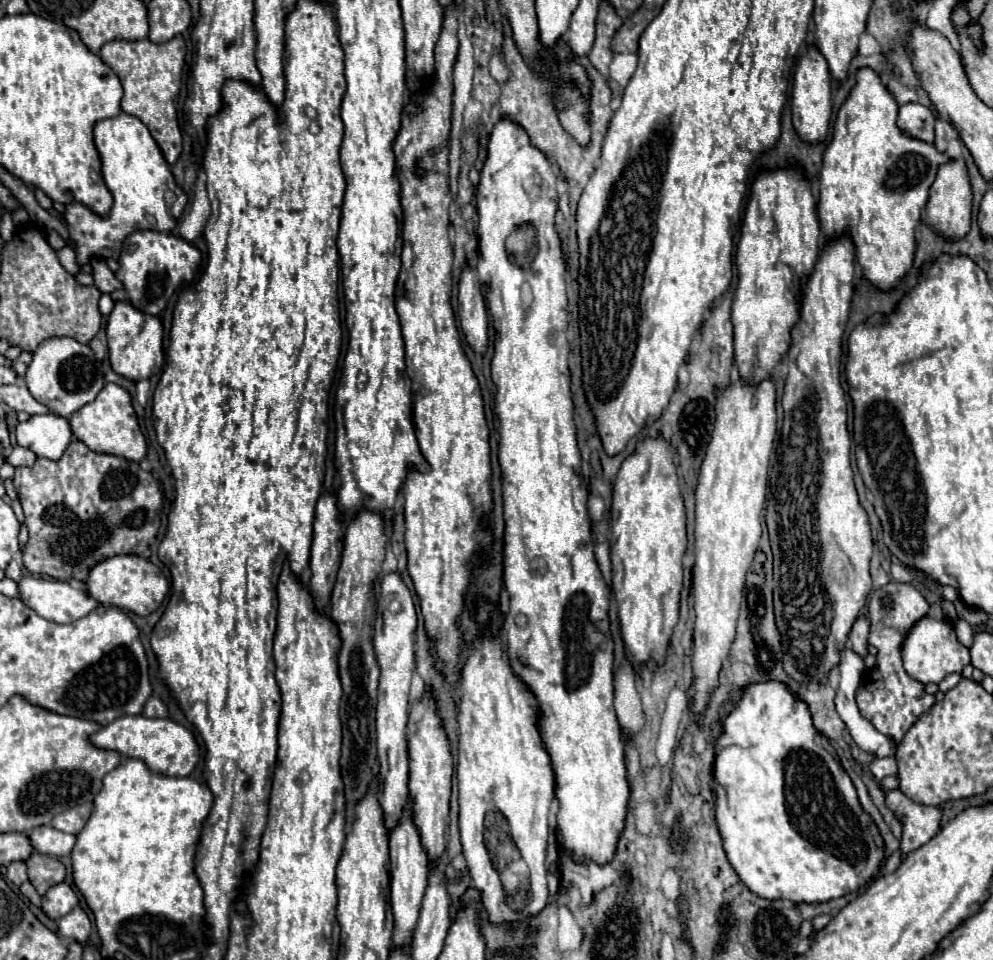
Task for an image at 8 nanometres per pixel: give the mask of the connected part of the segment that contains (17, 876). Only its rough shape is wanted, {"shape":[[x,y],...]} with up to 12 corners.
{"shape":[[11,862],[7,878],[21,886],[27,880],[25,862]]}

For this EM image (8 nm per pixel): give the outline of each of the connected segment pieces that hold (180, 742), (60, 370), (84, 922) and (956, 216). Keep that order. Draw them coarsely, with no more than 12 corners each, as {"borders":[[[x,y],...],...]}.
{"borders":[[[119,716],[89,736],[155,774],[189,776],[193,734],[171,720]],[[45,340],[25,372],[31,396],[71,418],[105,386],[87,344]],[[79,906],[59,920],[59,936],[83,944],[91,922]],[[963,160],[937,172],[925,224],[961,240],[971,226]]]}

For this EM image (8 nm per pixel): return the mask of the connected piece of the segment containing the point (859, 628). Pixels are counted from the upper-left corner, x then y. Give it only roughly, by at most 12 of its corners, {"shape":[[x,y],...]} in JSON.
{"shape":[[859,616],[849,634],[853,652],[867,656],[869,624]]}

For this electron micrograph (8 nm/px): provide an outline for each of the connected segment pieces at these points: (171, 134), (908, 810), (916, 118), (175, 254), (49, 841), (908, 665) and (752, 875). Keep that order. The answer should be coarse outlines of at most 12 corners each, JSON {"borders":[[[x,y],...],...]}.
{"borders":[[[183,38],[113,40],[99,56],[121,110],[149,128],[167,164],[183,150]],[[899,788],[885,804],[903,824],[903,856],[937,834],[943,806],[915,804]],[[923,104],[899,106],[897,126],[933,142],[935,116]],[[179,236],[125,238],[115,272],[129,304],[159,316],[195,280],[201,254]],[[53,826],[33,828],[27,838],[33,852],[71,854],[73,834]],[[923,616],[901,646],[913,680],[939,684],[971,662],[953,626]],[[745,688],[717,826],[759,898],[881,872],[877,824],[807,704]]]}

